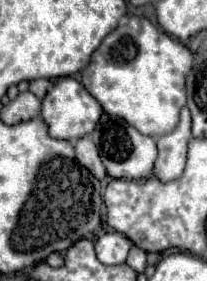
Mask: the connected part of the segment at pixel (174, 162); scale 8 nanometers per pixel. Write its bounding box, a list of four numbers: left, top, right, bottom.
[153,109,191,183]

